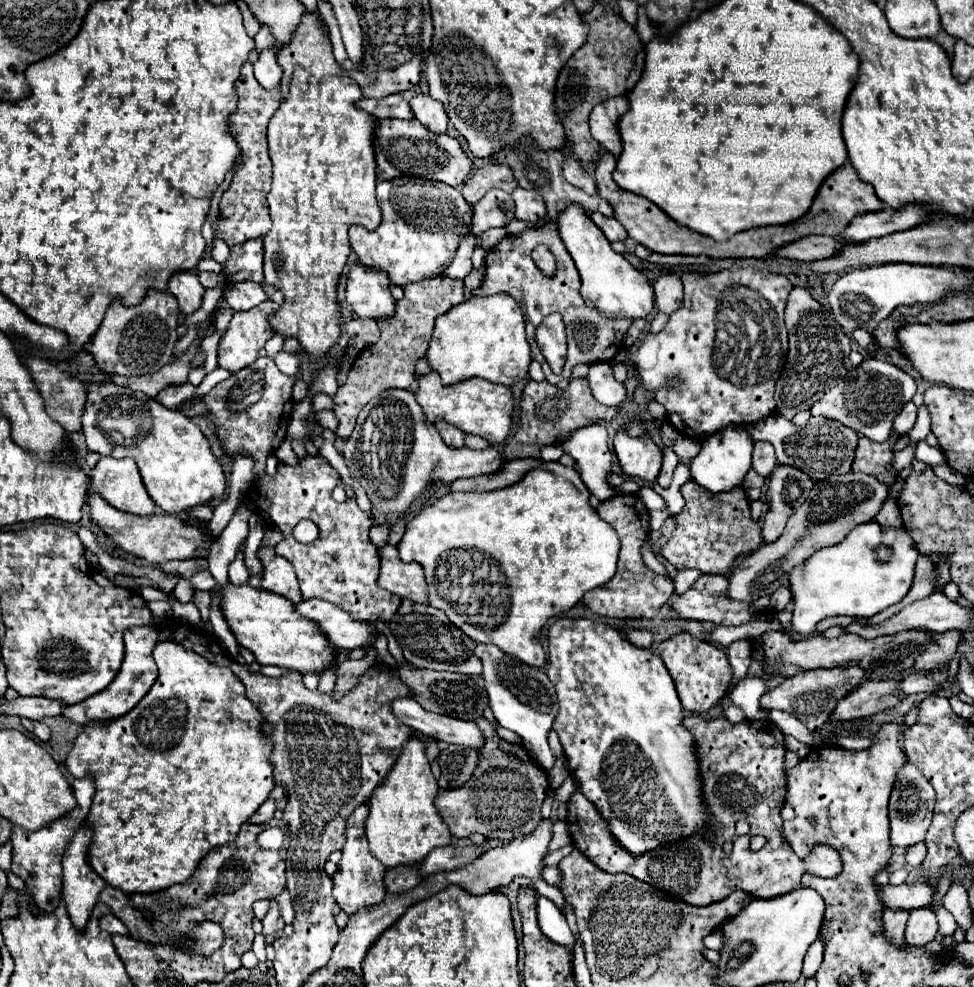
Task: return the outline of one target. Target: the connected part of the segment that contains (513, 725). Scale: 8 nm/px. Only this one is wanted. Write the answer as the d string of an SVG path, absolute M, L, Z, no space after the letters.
M478 644L474 654L484 664L482 676L484 676L486 692L490 698L490 710L494 712L498 724L516 732L524 740L524 746L528 746L526 750L532 754L532 758L544 770L550 770L554 766L554 756L548 746L548 734L550 734L554 718L558 714L558 698L556 698L554 686L548 680L546 672L532 668L532 666L504 654L502 650L498 650L492 644Z

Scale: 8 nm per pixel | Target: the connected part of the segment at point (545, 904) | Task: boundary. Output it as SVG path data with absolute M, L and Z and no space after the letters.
M540 898L536 900L536 916L538 916L538 926L542 930L542 934L558 944L564 946L566 950L570 950L570 954L574 954L574 936L568 928L568 922L564 918L564 914L554 906L554 902L550 902L548 898Z

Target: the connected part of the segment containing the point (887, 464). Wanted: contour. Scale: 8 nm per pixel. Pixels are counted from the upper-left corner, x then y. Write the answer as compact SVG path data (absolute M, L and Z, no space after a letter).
M860 438L858 440L858 448L856 448L856 458L852 464L852 472L864 472L864 474L872 474L880 480L884 480L886 484L894 484L896 474L892 470L892 442L872 442L868 438Z

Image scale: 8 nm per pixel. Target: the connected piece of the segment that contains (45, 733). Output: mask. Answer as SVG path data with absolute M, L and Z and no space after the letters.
M22 720L22 726L28 730L28 732L32 732L38 740L42 740L42 742L46 742L48 738L50 738L50 728L44 724L44 722L34 722L34 720Z

